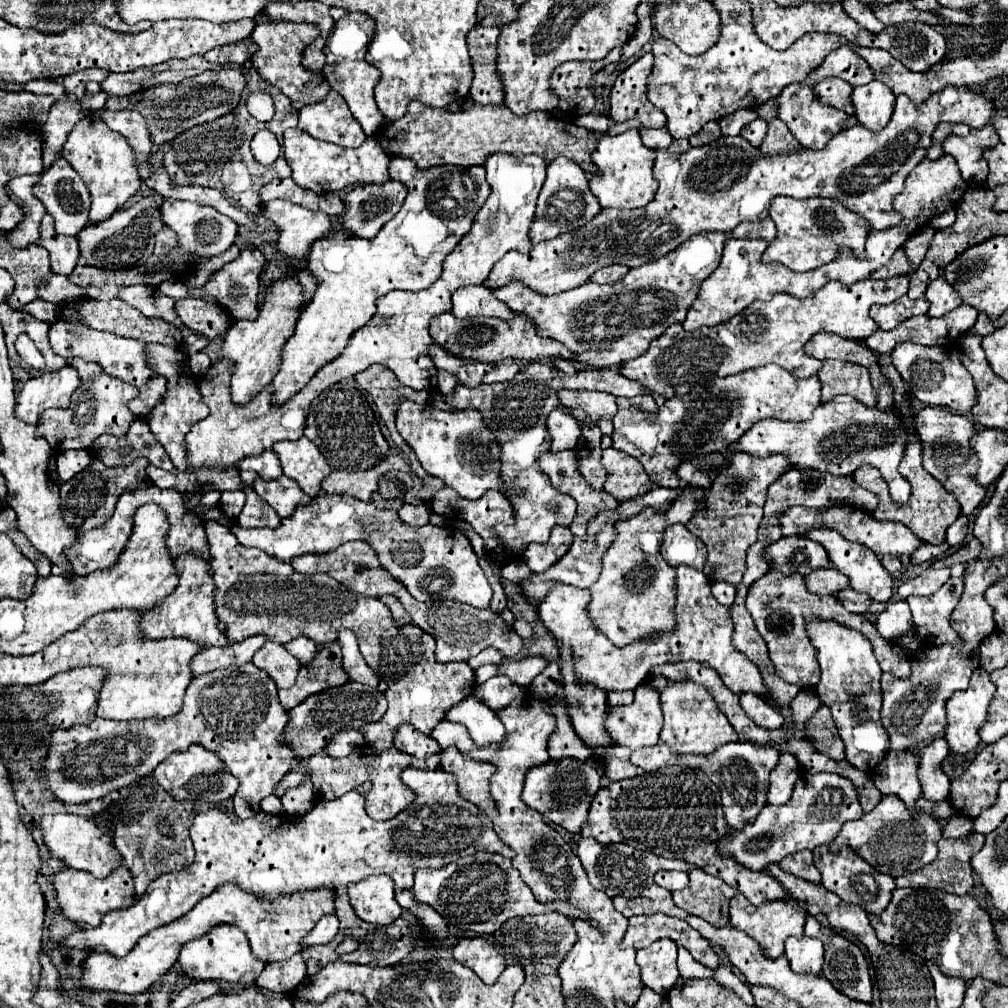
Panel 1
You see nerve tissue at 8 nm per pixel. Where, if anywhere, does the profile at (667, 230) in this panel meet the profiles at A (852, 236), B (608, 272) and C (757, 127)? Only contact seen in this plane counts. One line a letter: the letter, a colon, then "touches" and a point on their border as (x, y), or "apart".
A: touches (822, 197)
B: touches (609, 264)
C: touches (748, 141)

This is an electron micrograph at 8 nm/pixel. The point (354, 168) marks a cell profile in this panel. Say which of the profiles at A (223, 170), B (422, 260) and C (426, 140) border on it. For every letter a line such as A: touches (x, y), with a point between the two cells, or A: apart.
A: touches (287, 163)
B: touches (388, 168)
C: touches (380, 146)

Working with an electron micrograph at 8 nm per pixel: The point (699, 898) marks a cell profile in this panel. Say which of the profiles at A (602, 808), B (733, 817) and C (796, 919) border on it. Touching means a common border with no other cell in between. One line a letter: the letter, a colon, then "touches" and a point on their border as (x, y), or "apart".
A: touches (713, 875)
B: apart
C: touches (729, 912)

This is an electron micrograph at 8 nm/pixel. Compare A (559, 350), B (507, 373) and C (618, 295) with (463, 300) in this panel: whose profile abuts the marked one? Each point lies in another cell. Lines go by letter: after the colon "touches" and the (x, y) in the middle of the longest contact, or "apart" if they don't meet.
A: touches (482, 316)
B: apart
C: touches (500, 300)

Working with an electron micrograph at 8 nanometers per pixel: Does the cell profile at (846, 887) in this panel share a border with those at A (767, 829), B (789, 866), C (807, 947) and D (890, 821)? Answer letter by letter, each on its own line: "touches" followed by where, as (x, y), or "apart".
A: touches (819, 846)
B: touches (816, 867)
C: apart
D: touches (861, 859)

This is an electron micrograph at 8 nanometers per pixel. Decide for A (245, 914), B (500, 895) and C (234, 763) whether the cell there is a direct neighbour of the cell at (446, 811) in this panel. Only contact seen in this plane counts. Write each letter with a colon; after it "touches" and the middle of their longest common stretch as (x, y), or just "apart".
A: touches (201, 900)
B: touches (456, 861)
C: touches (249, 816)

